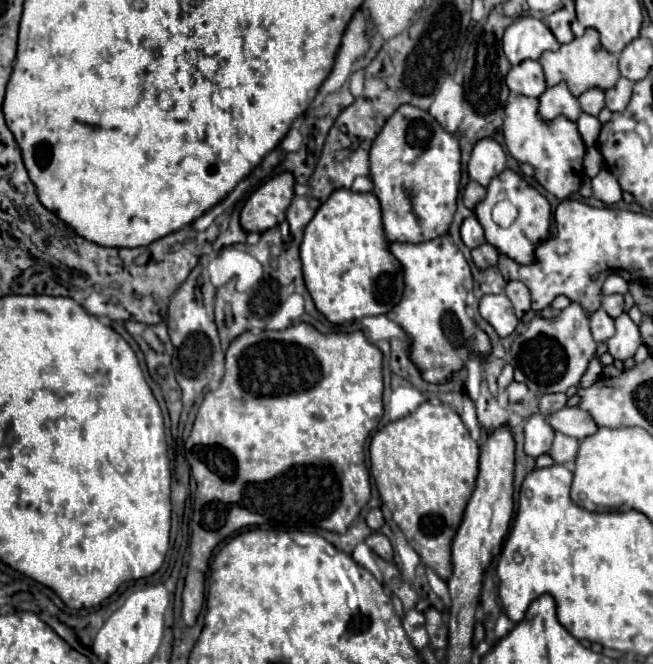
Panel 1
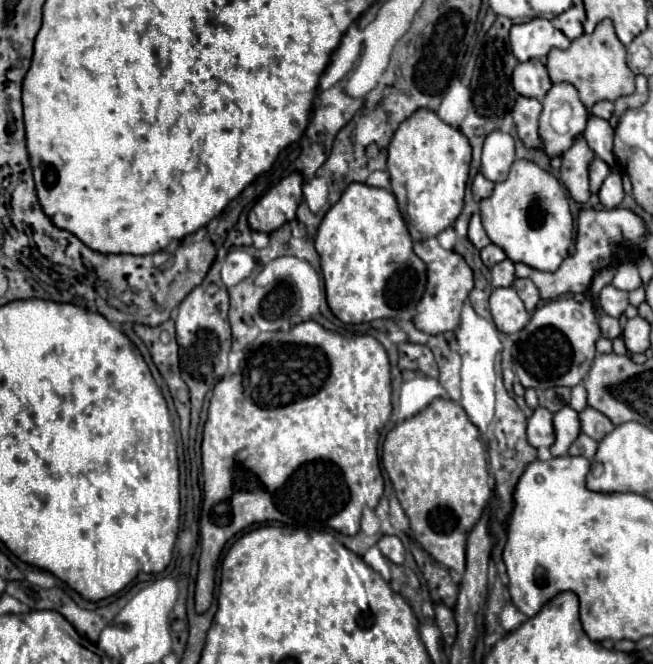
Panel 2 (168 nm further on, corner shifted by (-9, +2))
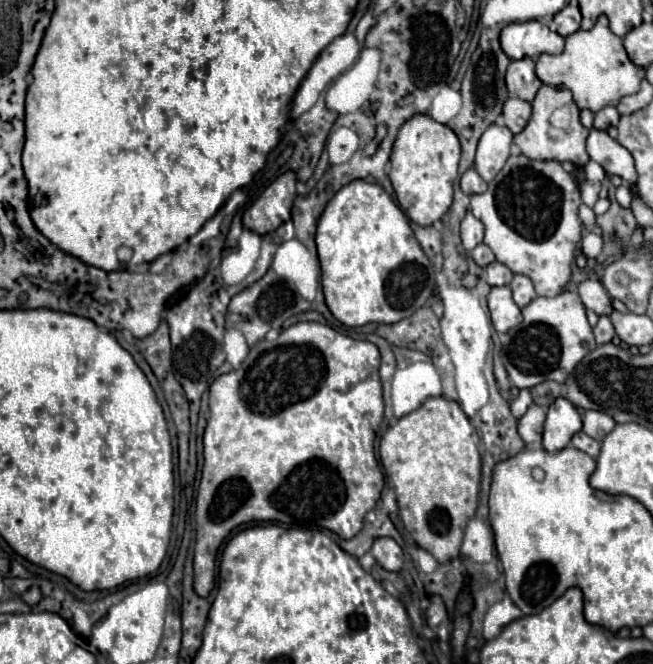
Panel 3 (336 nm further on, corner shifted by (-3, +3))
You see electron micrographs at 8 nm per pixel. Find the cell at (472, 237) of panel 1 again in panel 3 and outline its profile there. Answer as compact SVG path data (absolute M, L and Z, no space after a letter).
M468 211L466 217L462 219L460 233L462 233L462 245L464 245L464 249L472 251L478 243L482 243L484 225L482 225L482 221L478 221L478 219Z

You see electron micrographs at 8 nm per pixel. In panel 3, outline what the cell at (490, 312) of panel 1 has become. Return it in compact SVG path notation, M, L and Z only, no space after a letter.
M492 287L488 295L488 309L492 313L492 323L498 333L506 333L522 321L520 307L514 303L510 287Z

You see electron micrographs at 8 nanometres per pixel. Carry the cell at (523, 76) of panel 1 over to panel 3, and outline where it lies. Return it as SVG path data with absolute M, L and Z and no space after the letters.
M530 57L510 61L508 71L506 71L506 85L512 97L520 97L524 101L534 99L534 95L542 87L542 81L534 73L534 65L536 63Z

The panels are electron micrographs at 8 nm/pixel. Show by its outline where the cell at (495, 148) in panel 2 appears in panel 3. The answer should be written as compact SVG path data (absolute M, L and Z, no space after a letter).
M494 123L490 125L490 129L486 129L486 133L482 133L476 151L474 169L480 173L484 181L492 181L498 175L498 171L504 167L510 155L510 143L512 143L512 133L502 125Z

